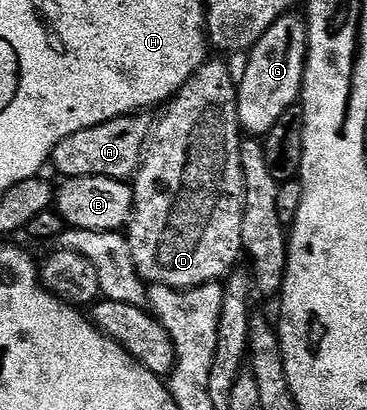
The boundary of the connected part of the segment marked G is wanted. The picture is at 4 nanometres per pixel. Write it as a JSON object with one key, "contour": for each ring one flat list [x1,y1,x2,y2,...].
{"contour":[[286,16,275,20,267,32,248,51,249,58,243,76,237,84,237,107,242,131,250,137,261,138,292,109,300,99,302,77,309,51,309,27,306,19]]}

